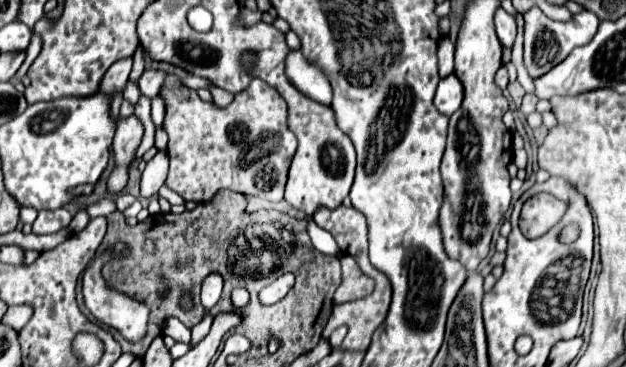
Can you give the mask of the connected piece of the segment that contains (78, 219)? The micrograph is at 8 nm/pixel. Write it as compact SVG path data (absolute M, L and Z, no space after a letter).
M85 210L79 211L73 217L71 223L68 226L68 230L71 233L79 232L83 230L88 225L89 222L90 222L90 218L87 212Z

